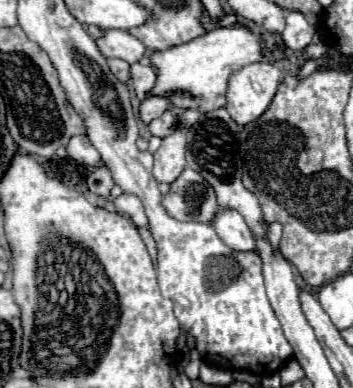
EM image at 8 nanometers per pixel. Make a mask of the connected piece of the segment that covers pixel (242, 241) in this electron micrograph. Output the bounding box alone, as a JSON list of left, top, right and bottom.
[213,208,255,252]

